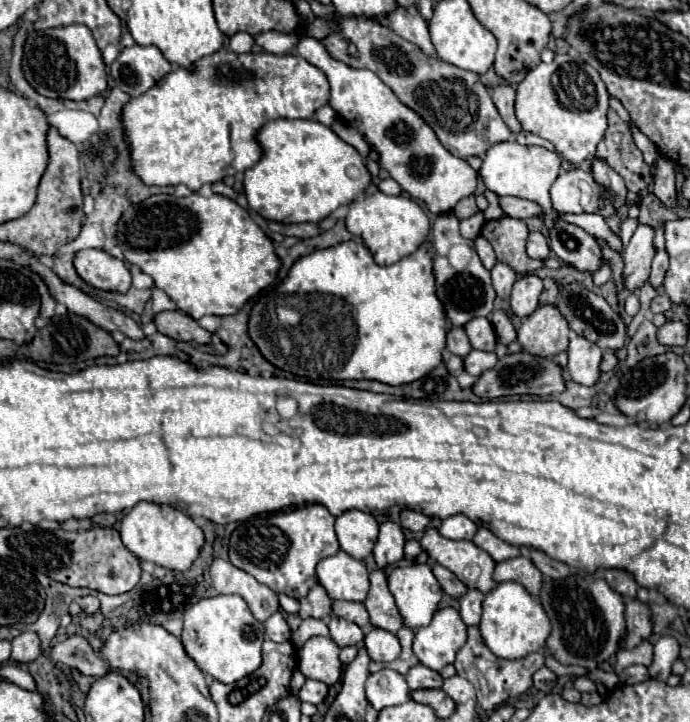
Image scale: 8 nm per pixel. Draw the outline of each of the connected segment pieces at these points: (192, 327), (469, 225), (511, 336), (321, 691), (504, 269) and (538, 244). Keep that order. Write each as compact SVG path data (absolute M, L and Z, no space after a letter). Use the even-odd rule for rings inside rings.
M180 310L156 314L154 324L158 332L170 336L172 340L184 340L184 342L196 342L196 344L208 344L212 340L212 334L208 330L204 330L194 318L190 318Z
M474 214L474 216L470 216L470 218L466 218L466 220L460 222L462 236L468 238L468 240L474 240L480 234L482 226L484 226L484 216L482 214Z
M496 310L492 314L492 326L494 326L496 336L502 344L510 344L516 340L516 328L512 326L512 322L504 310Z
M306 680L306 684L300 688L298 698L302 702L310 702L310 704L320 704L328 694L328 686L320 680Z
M496 262L496 266L490 270L490 274L492 274L492 284L494 284L496 294L500 298L508 298L514 282L518 278L518 274L514 272L514 268L510 268L504 262Z
M532 232L532 234L528 236L526 250L528 250L528 256L530 256L530 258L536 258L536 260L546 260L548 254L550 254L548 242L546 242L546 238L544 238L540 232Z

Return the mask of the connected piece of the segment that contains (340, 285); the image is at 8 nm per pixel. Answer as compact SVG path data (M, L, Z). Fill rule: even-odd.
M342 242L338 246L332 246L332 248L324 248L324 250L316 250L304 258L300 258L288 272L286 280L282 284L278 284L274 290L268 290L268 292L262 292L256 300L254 300L254 306L252 306L252 312L250 312L250 322L248 322L248 334L250 338L256 342L256 346L260 348L260 352L264 354L264 358L268 362L272 362L274 366L286 370L286 372L292 372L300 378L306 378L306 380L318 380L318 378L324 378L324 380L378 380L378 382L384 382L384 384L390 384L390 386L400 386L400 384L408 384L408 382L414 382L414 380L420 380L424 378L428 372L432 372L436 366L442 364L442 352L446 348L446 334L448 334L448 318L446 318L446 310L440 302L440 298L436 296L436 282L434 282L434 270L432 270L432 262L434 262L434 244L432 242L422 242L422 246L410 254L410 256L404 256L400 262L392 264L392 266L378 266L370 254L370 250L362 244L362 242Z

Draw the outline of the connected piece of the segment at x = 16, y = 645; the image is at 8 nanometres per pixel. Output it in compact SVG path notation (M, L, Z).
M22 632L12 640L12 660L32 662L40 656L40 638L36 632Z

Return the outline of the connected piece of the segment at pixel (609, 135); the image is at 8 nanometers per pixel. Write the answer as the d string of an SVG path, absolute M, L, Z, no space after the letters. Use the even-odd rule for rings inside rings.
M608 110L608 130L598 144L596 156L606 158L610 166L624 178L626 188L634 194L646 192L652 184L652 166L642 158L642 152L636 148L630 128L620 120L616 110Z

